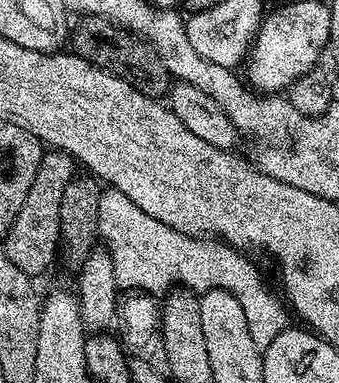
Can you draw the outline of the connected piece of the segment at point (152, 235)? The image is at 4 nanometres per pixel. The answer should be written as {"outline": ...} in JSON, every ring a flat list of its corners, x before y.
{"outline":[[111,188,105,189,98,200,96,232,110,260,114,260,114,280,121,291,160,296,179,286,197,292,225,290,242,304,256,346,267,348,287,331,284,329,288,326,289,311,285,303,272,295,255,264,227,242,191,238,178,232,154,220,154,216,146,216,130,196,122,196,122,192]]}

